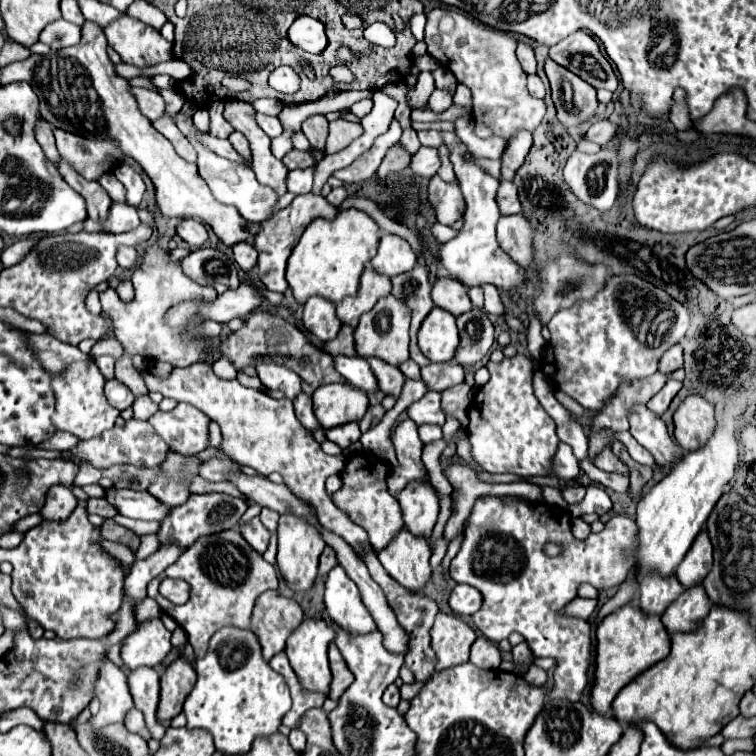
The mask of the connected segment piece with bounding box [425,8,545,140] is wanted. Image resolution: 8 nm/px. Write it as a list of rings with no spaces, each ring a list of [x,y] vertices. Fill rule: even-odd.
[[[435,8],[427,14],[425,44],[427,52],[447,64],[457,80],[473,92],[473,116],[491,126],[495,136],[509,140],[517,130],[535,130],[539,126],[545,116],[545,102],[527,92],[527,74],[515,56],[517,42],[509,32],[493,30],[493,26],[485,26],[455,8]],[[445,24],[449,26],[445,28]]]

